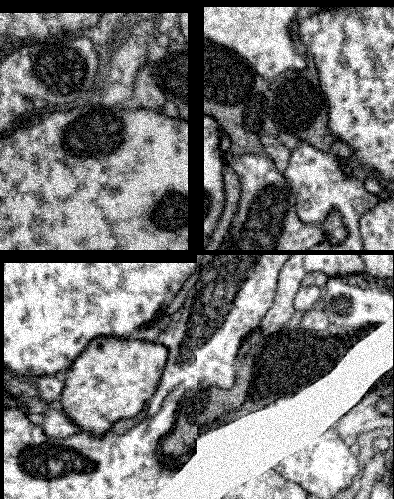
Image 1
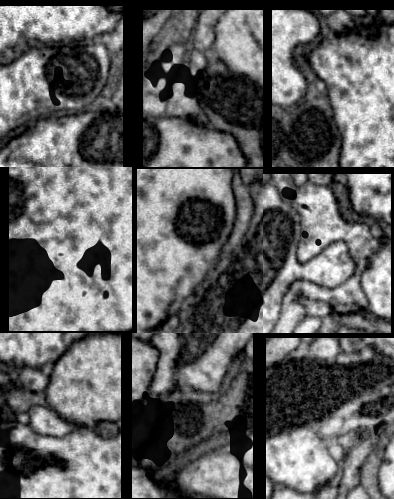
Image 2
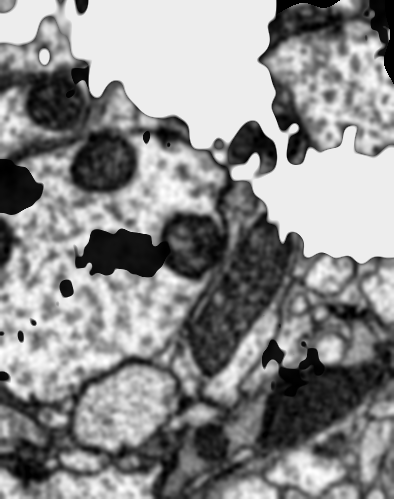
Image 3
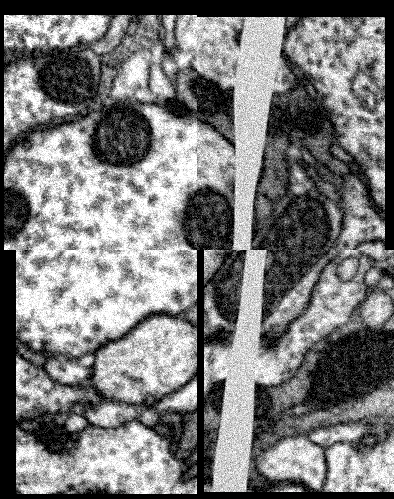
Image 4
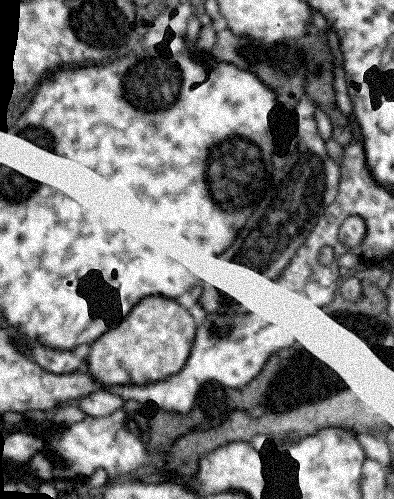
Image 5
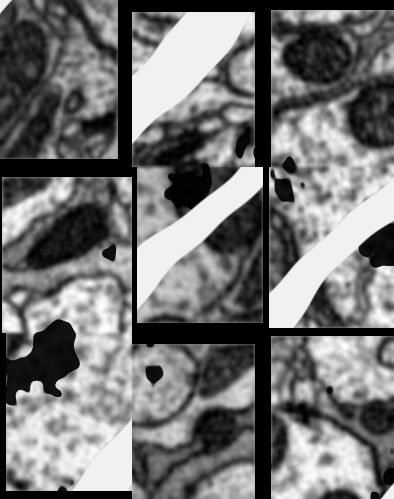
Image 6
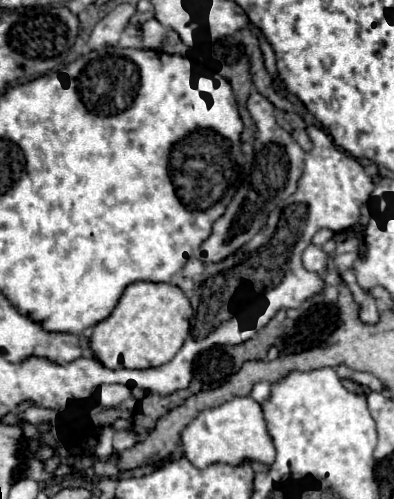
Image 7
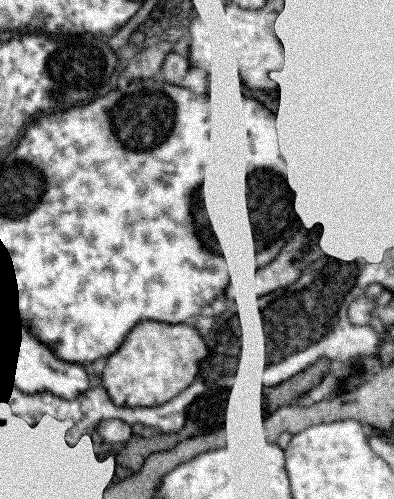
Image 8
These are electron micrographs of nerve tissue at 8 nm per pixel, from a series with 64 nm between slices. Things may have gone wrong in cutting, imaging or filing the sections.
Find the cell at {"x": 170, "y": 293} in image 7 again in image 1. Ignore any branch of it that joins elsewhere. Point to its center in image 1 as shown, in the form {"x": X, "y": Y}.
{"x": 112, "y": 380}

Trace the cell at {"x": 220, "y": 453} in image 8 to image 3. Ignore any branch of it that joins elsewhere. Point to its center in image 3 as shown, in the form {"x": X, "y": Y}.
{"x": 251, "y": 498}

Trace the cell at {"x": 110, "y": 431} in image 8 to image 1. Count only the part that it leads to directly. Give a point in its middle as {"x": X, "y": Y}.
{"x": 57, "y": 424}

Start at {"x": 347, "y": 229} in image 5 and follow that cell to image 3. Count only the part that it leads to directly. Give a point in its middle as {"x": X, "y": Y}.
{"x": 334, "y": 270}

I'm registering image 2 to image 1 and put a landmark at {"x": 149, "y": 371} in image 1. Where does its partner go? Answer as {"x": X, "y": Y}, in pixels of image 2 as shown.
{"x": 136, "y": 377}

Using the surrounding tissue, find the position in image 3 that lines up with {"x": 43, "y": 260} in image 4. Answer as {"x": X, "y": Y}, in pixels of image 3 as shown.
{"x": 25, "y": 305}

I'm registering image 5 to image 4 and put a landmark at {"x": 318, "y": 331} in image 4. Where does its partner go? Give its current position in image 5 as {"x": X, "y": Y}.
{"x": 279, "y": 337}

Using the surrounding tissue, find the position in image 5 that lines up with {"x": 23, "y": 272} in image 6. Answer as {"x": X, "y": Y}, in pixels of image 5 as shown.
{"x": 262, "y": 412}

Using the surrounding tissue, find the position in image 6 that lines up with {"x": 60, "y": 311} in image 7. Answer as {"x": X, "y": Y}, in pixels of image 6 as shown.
{"x": 46, "y": 476}

